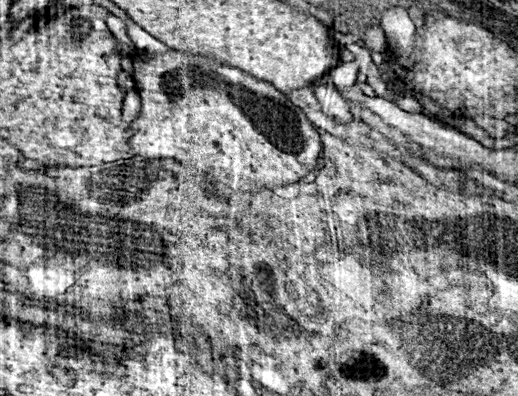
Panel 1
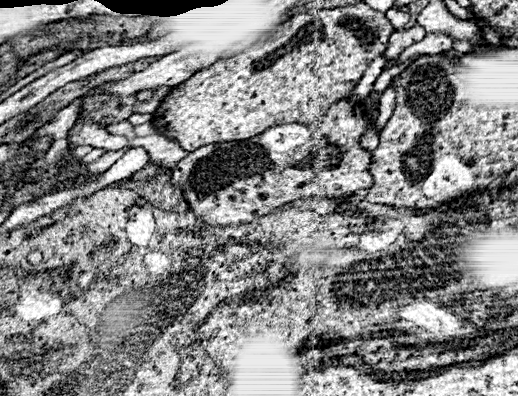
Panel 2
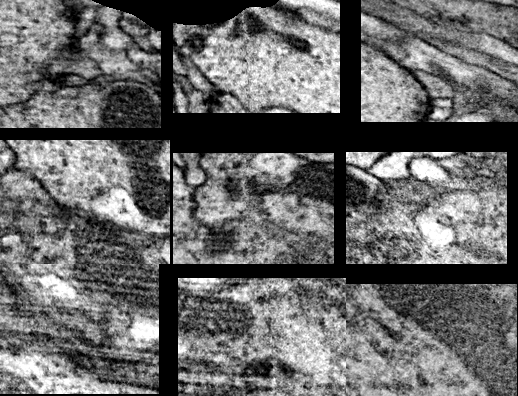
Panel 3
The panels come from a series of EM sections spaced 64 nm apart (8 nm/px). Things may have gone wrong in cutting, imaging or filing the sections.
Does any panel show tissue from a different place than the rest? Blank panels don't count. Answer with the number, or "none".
none

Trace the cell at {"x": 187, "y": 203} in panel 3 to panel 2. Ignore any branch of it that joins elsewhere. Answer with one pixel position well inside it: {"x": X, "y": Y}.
{"x": 452, "y": 132}

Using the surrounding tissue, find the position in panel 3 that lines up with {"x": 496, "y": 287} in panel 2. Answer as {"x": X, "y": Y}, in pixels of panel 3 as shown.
{"x": 69, "y": 307}

